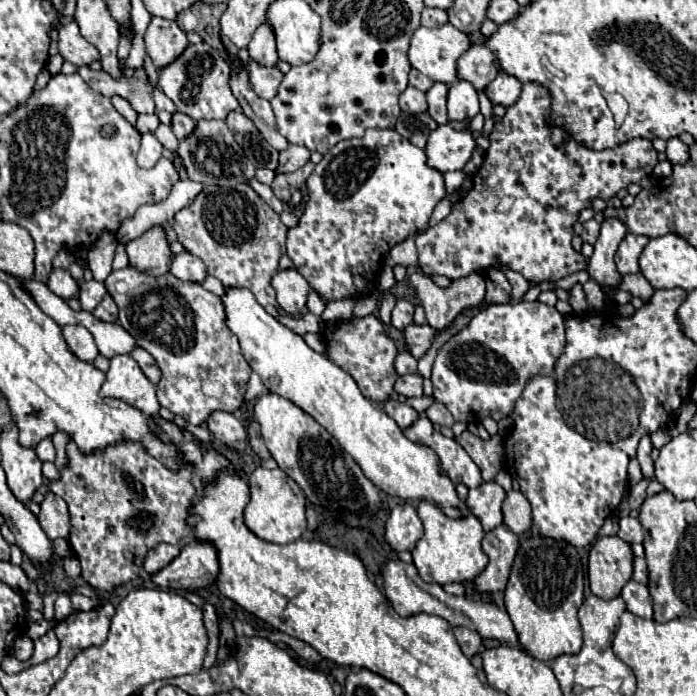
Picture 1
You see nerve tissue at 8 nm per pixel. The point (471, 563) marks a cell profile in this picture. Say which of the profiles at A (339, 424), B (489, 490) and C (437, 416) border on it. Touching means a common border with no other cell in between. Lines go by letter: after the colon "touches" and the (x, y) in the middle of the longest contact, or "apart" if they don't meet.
A: touches (441, 508)
B: touches (478, 520)
C: apart

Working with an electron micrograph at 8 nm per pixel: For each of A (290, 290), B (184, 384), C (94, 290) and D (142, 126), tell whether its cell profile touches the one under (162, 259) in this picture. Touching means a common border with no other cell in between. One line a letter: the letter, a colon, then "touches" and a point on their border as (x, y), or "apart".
A: apart
B: touches (147, 272)
C: apart
D: apart

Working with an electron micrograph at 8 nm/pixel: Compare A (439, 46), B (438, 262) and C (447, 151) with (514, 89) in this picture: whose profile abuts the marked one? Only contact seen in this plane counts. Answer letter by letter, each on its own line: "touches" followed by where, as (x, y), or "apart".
A: apart
B: touches (518, 97)
C: apart

